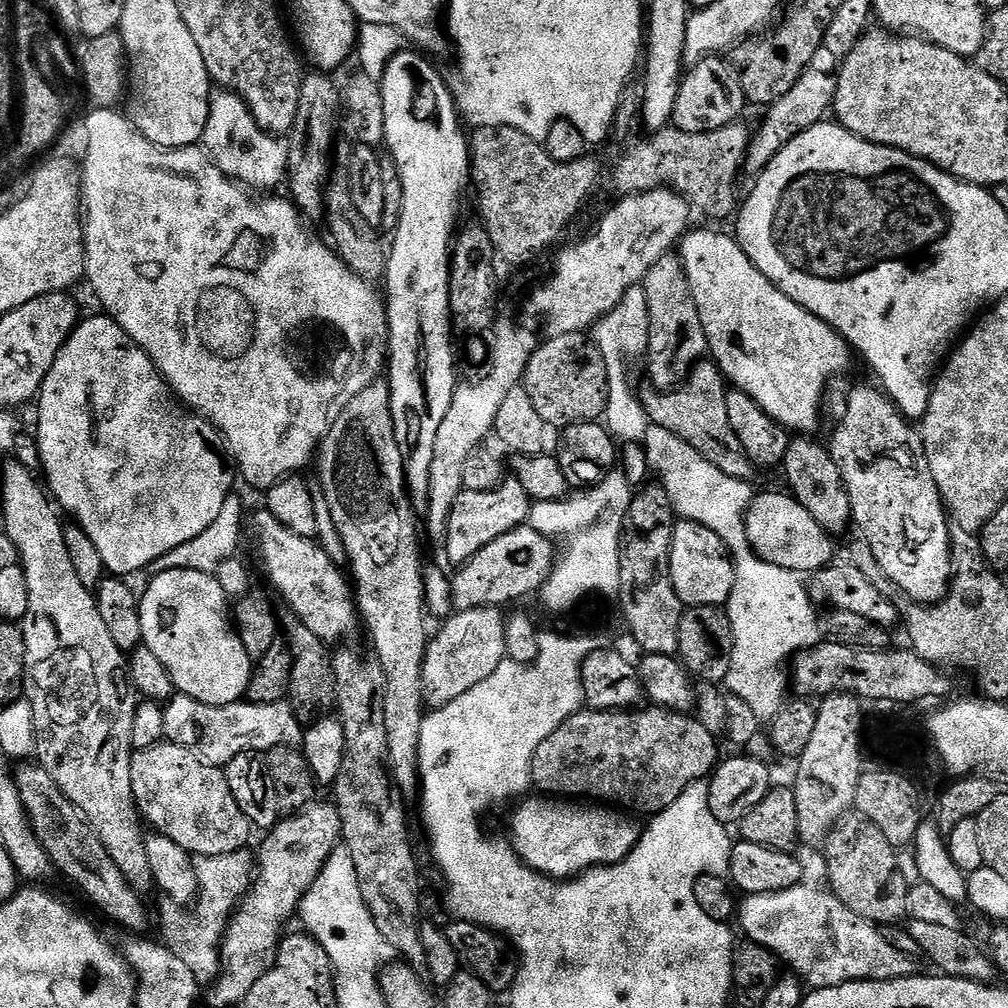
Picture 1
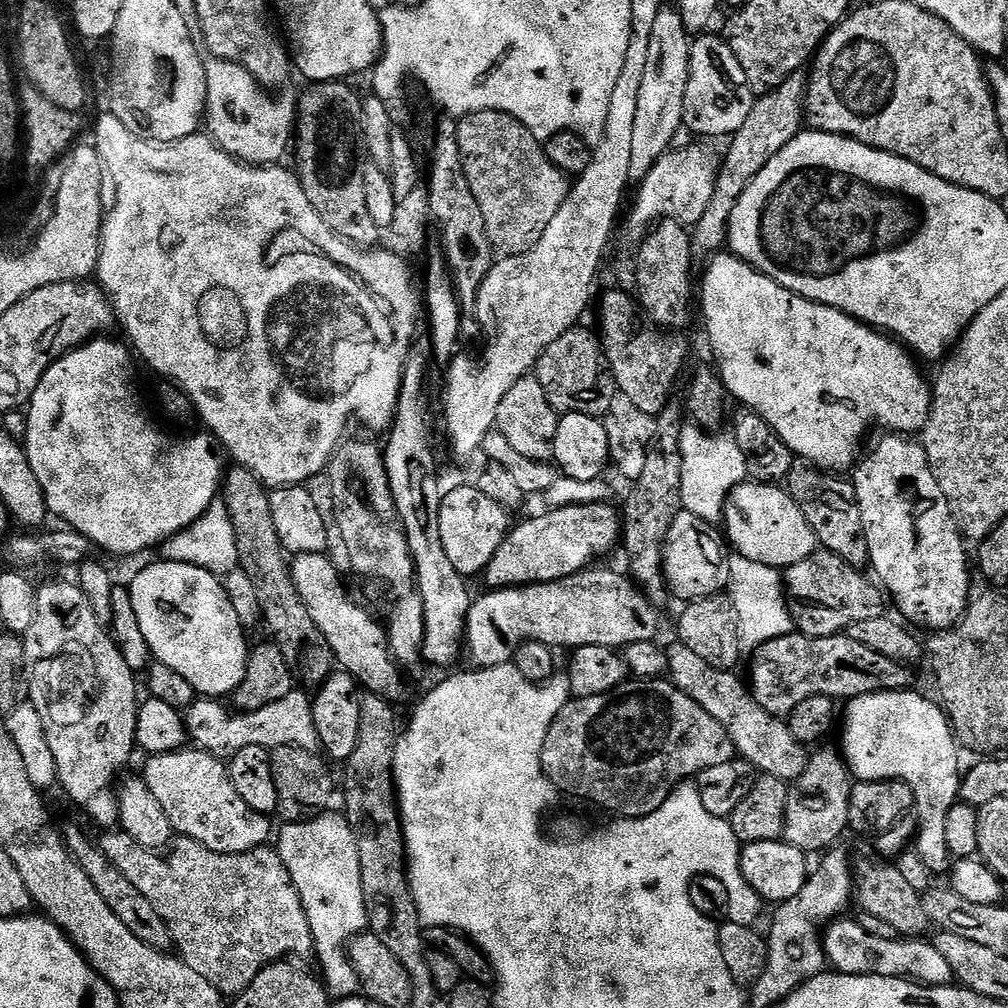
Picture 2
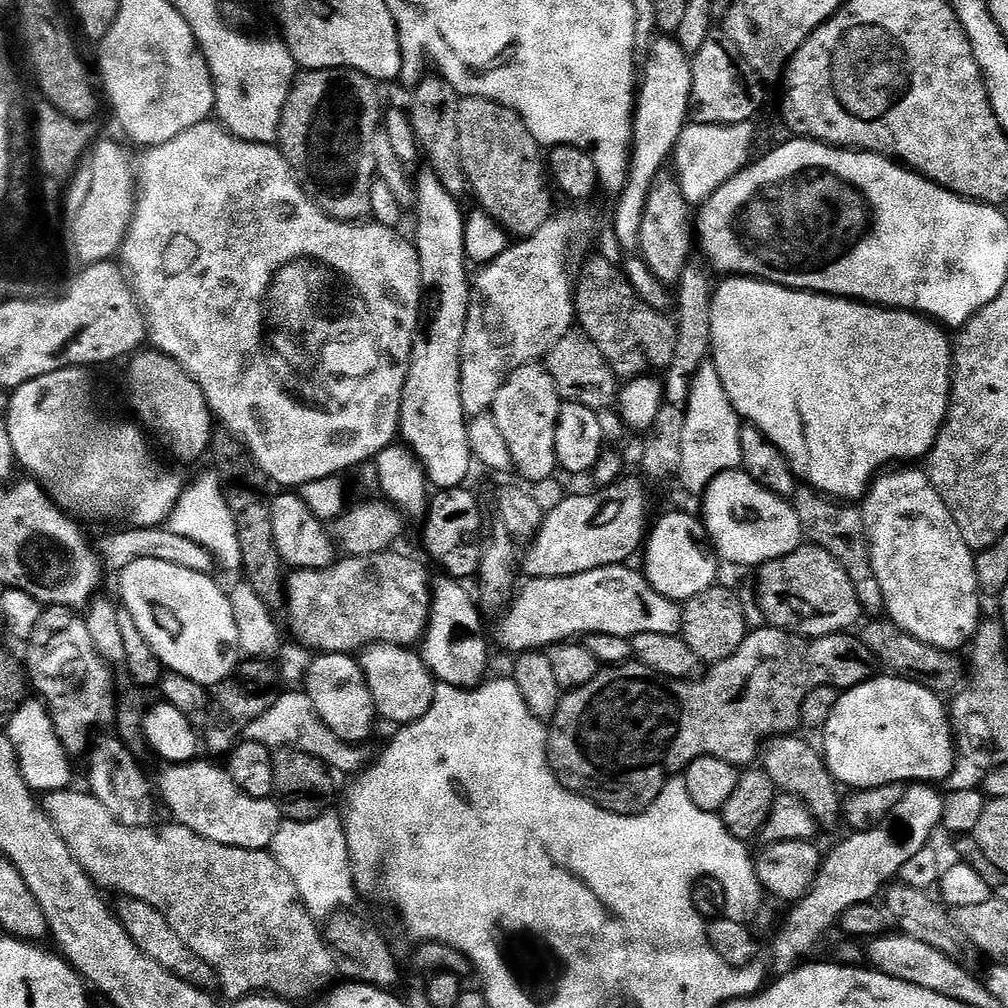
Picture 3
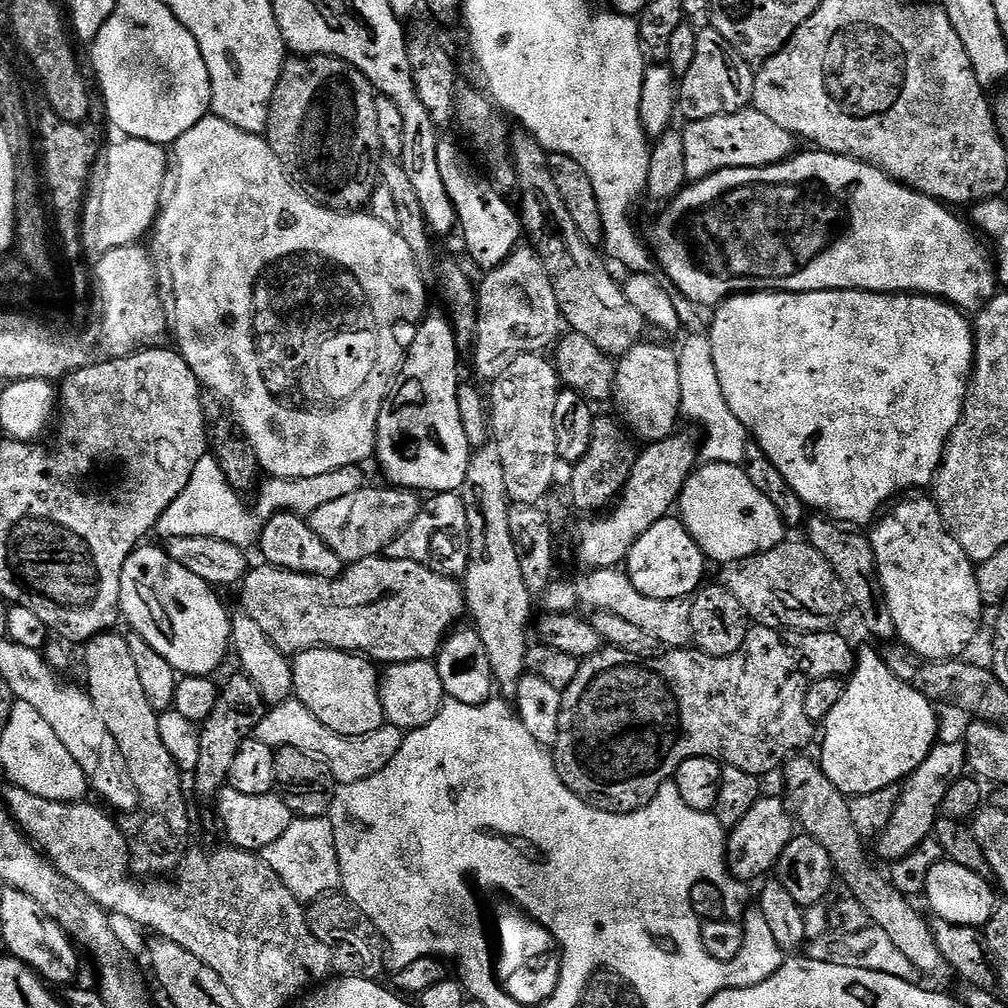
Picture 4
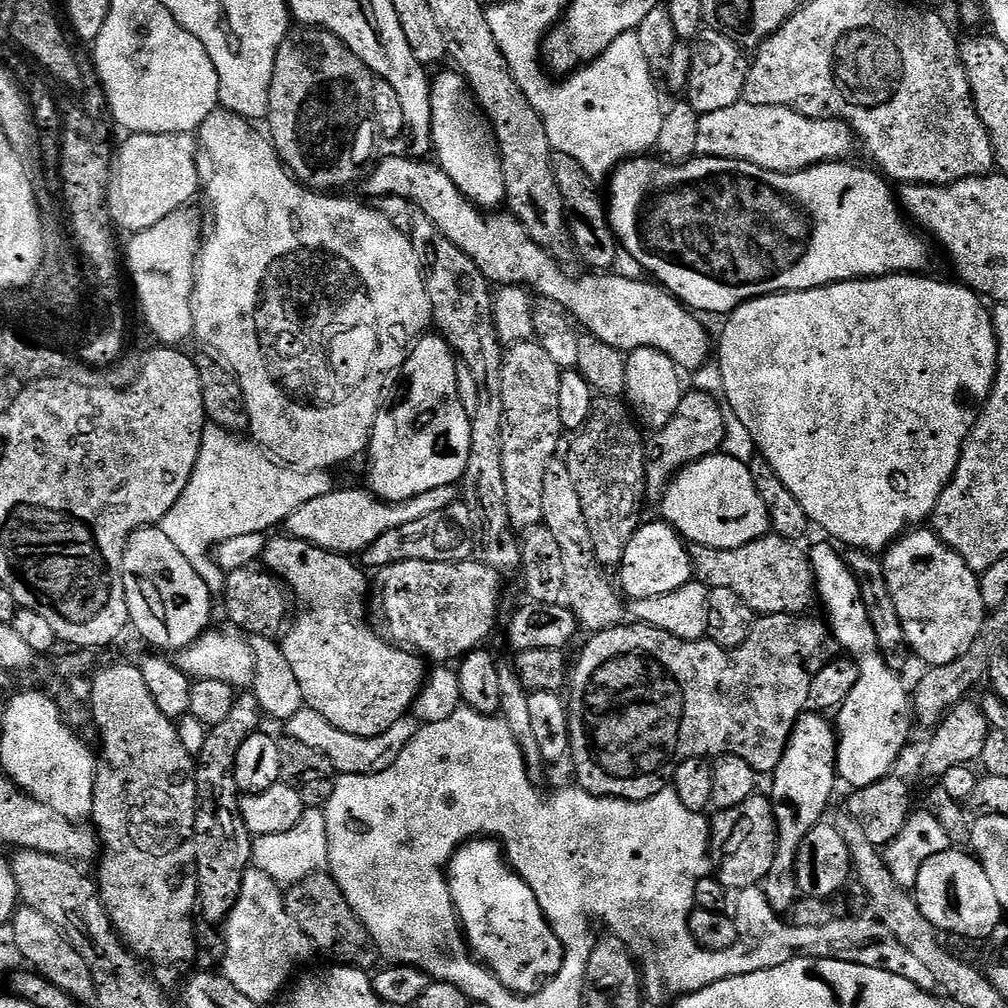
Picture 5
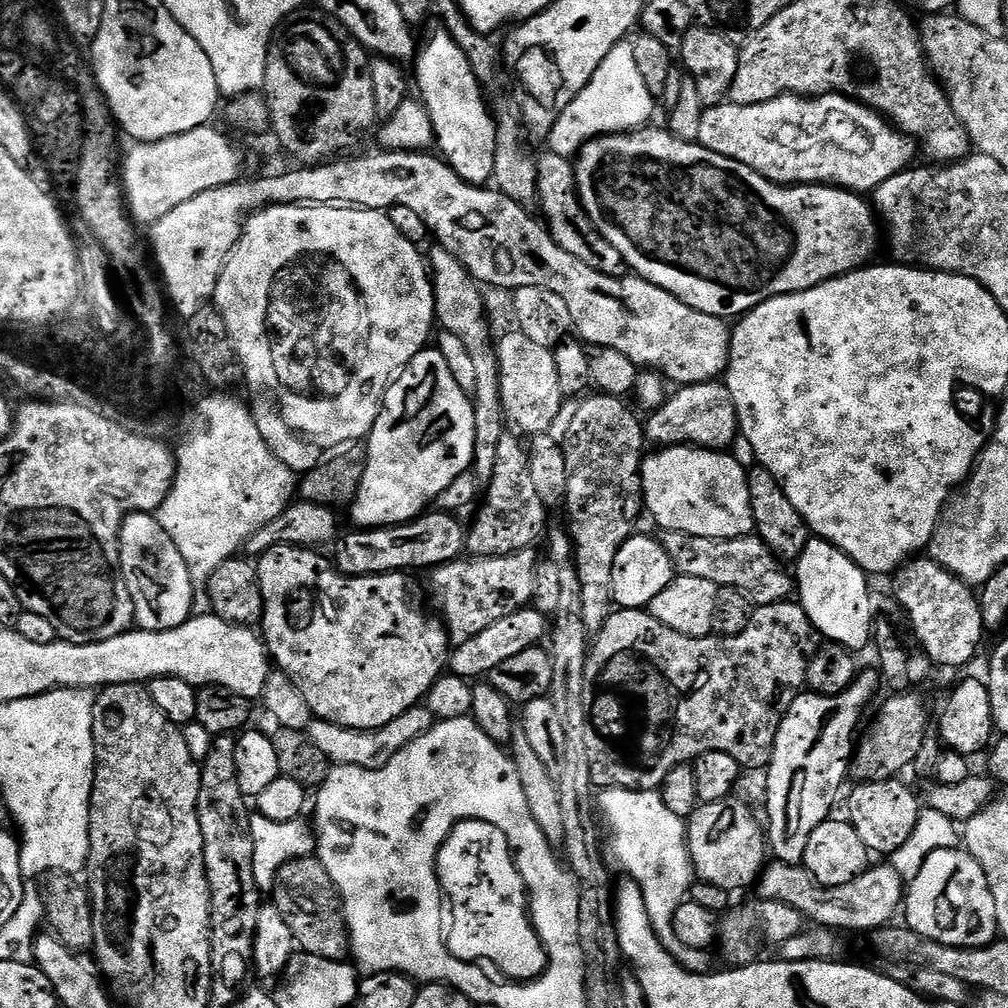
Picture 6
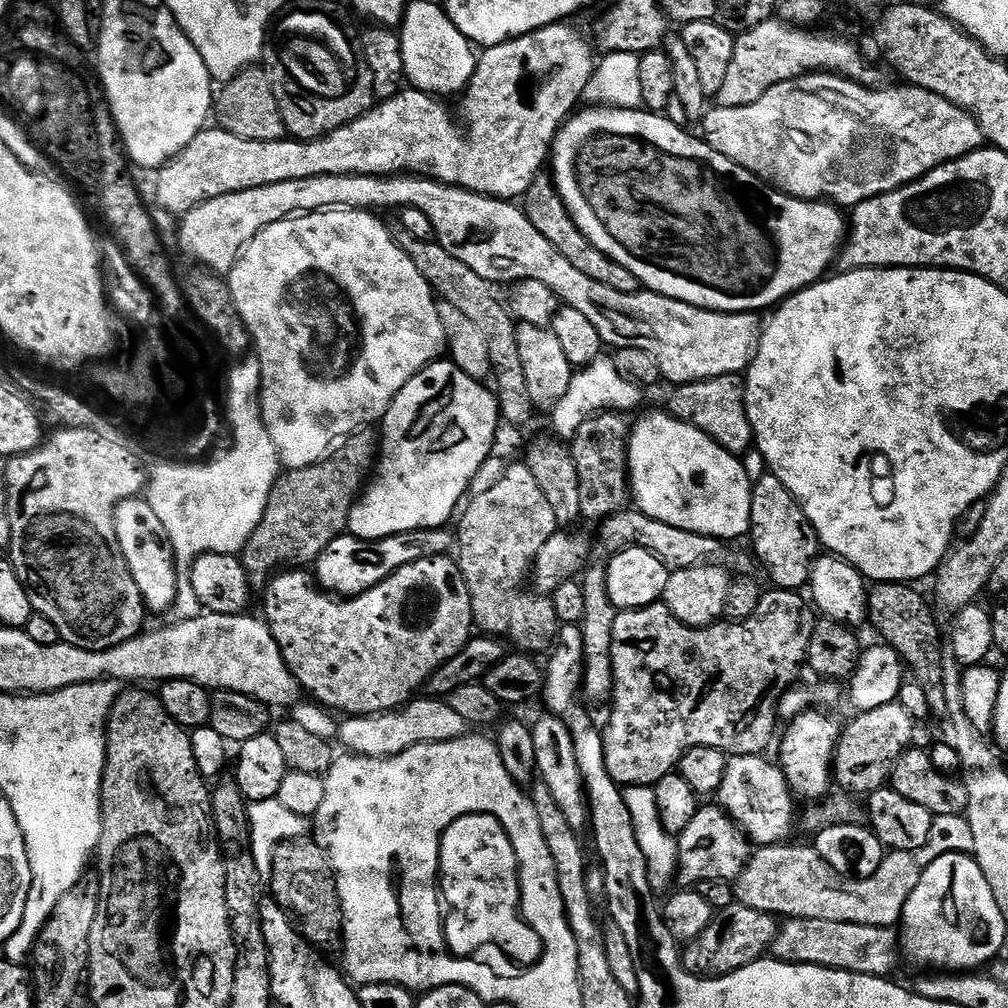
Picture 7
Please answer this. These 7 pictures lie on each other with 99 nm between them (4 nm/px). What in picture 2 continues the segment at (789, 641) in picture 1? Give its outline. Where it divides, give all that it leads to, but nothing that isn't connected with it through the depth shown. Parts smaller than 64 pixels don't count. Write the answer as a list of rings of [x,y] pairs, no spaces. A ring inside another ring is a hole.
[[[685,425],[680,431],[680,503],[683,511],[715,525],[723,519],[729,493],[748,477],[742,450],[735,439],[724,432],[709,432],[697,425]],[[736,553],[726,560],[726,596],[737,616],[738,642],[741,649],[755,650],[774,638],[782,638],[793,631],[792,616],[784,595],[781,573],[770,566],[750,562],[750,558]]]

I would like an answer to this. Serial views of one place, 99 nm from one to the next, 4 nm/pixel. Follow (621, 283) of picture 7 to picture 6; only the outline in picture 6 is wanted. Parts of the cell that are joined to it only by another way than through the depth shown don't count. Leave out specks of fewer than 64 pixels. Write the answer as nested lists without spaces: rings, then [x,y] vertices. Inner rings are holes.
[[[544,150],[536,156],[536,169],[538,170],[538,182],[536,183],[536,195],[538,197],[538,208],[544,211],[543,223],[548,232],[566,254],[574,254],[574,258],[586,262],[598,274],[606,274],[610,278],[621,280],[623,276],[629,275],[630,269],[627,262],[606,242],[606,238],[594,226],[594,222],[586,214],[586,210],[580,201],[580,191],[576,185],[576,166],[569,157],[558,154],[551,150]]]

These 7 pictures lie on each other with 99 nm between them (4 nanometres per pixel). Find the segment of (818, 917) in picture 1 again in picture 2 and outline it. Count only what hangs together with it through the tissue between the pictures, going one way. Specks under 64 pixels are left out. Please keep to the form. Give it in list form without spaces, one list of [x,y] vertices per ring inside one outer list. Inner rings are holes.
[[[841,918],[828,925],[823,933],[824,953],[827,963],[842,976],[881,976],[882,978],[898,978],[910,980],[913,984],[925,984],[927,988],[947,988],[954,977],[946,958],[938,954],[935,943],[924,938],[874,938],[874,934],[866,934],[862,926],[855,920]]]

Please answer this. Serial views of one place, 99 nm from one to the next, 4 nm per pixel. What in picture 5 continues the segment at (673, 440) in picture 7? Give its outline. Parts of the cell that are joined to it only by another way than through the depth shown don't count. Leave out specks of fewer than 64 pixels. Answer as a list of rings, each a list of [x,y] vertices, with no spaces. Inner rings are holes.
[[[725,454],[707,456],[680,469],[668,481],[658,507],[664,511],[663,519],[689,545],[714,546],[718,550],[746,546],[746,542],[769,535],[772,526],[766,502],[762,502],[756,489],[751,467]]]

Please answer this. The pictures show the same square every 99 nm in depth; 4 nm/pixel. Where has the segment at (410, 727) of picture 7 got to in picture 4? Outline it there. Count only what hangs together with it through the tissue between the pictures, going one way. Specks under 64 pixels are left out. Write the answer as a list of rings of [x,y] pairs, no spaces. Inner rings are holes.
[[[295,698],[281,704],[271,705],[268,713],[262,718],[262,722],[258,722],[254,733],[255,739],[266,742],[266,746],[274,750],[293,748],[311,752],[313,756],[327,764],[337,785],[362,782],[362,778],[370,778],[378,774],[378,770],[390,766],[390,758],[398,754],[405,735],[405,729],[385,722],[381,728],[370,734],[343,736],[330,730],[330,726],[322,726],[322,722],[318,722],[318,718],[314,718],[310,710],[306,710],[303,702]]]

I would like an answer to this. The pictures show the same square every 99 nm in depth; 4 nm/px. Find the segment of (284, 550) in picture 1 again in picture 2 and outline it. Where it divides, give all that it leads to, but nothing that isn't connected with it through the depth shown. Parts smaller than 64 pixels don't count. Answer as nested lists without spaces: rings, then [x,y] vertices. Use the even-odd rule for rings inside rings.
[[[306,554],[291,561],[292,581],[306,606],[314,626],[326,638],[335,663],[354,677],[361,689],[371,695],[393,698],[400,692],[402,669],[388,648],[385,629],[372,621],[371,616],[348,597],[340,572],[324,554]]]

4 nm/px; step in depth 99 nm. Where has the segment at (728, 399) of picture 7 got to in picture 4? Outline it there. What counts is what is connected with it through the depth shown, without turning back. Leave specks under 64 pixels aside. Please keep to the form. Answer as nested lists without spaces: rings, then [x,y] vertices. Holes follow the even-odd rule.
[[[676,430],[666,437],[664,440],[654,441],[647,445],[648,449],[641,451],[634,462],[634,470],[630,474],[630,478],[626,482],[623,493],[619,500],[616,501],[614,507],[607,514],[600,514],[597,520],[588,520],[592,518],[584,518],[584,521],[576,528],[576,552],[580,555],[580,560],[588,570],[597,568],[616,568],[623,565],[628,559],[630,550],[634,546],[634,542],[638,542],[638,538],[642,538],[642,534],[646,534],[646,530],[650,530],[650,526],[654,526],[654,522],[665,519],[669,515],[668,512],[677,507],[680,499],[680,491],[686,486],[689,476],[696,471],[698,461],[701,459],[701,445],[688,432]]]

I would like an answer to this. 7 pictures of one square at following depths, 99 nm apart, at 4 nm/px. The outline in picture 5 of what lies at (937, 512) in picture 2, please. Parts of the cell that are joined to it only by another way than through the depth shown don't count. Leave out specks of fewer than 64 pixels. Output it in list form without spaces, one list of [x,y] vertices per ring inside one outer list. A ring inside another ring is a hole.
[[[928,526],[905,531],[903,536],[888,545],[882,559],[890,598],[894,598],[894,610],[898,610],[900,625],[906,634],[906,642],[912,648],[913,657],[917,661],[925,660],[928,666],[949,664],[954,662],[954,658],[962,658],[962,654],[974,646],[974,638],[978,638],[986,615],[979,575],[972,572],[957,552],[941,542]]]

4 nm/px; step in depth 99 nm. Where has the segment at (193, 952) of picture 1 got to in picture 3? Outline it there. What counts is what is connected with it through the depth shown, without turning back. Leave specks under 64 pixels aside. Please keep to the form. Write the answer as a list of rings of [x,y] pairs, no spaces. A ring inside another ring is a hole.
[[[69,786],[57,792],[45,792],[42,807],[45,815],[54,824],[54,830],[62,834],[62,842],[74,854],[78,866],[96,887],[121,892],[121,897],[141,900],[158,910],[174,926],[174,934],[209,964],[216,972],[219,987],[232,1002],[245,996],[272,993],[282,1000],[311,1001],[333,987],[336,976],[336,960],[328,941],[318,929],[317,921],[300,901],[290,874],[274,859],[271,851],[242,850],[234,846],[222,846],[210,842],[194,830],[175,822],[167,822],[155,832],[155,827],[131,828],[122,826],[91,791],[75,792]]]

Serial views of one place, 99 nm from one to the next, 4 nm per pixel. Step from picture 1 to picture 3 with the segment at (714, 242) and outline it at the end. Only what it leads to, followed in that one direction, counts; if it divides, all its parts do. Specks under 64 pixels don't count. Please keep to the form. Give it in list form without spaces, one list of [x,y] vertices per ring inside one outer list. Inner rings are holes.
[[[728,278],[723,282],[725,284],[717,283],[712,293],[711,363],[715,364],[718,374],[721,376],[722,386],[725,387],[725,392],[729,396],[729,400],[733,404],[733,408],[737,415],[740,416],[741,421],[752,424],[758,430],[762,430],[762,434],[766,434],[768,441],[774,446],[778,446],[778,450],[781,454],[788,459],[788,465],[791,466],[792,473],[796,476],[797,481],[815,488],[817,492],[829,498],[835,498],[841,502],[856,502],[867,493],[877,473],[887,469],[889,466],[895,465],[892,464],[895,460],[916,462],[912,460],[923,461],[925,457],[927,457],[929,450],[934,446],[934,442],[942,430],[944,419],[948,417],[948,400],[952,397],[952,358],[954,355],[954,344],[950,339],[949,333],[945,331],[941,325],[937,324],[935,320],[929,320],[928,317],[920,315],[918,312],[904,312],[901,308],[882,308],[875,304],[866,304],[858,300],[846,300],[839,296],[825,296],[819,292],[802,292],[794,288],[783,288],[780,284],[770,284],[766,280]]]

